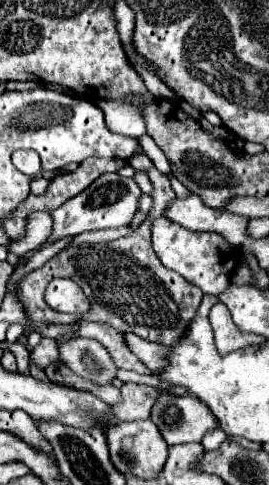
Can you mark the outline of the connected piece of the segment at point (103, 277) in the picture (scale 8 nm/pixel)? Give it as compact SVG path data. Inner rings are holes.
M156 167L151 168L147 175L153 184L155 204L139 230L113 242L69 246L53 256L45 266L25 276L21 288L29 288L29 292L23 292L21 300L23 304L39 304L39 322L73 324L79 322L79 318L89 318L89 322L105 322L119 332L133 332L147 342L157 342L163 346L171 346L181 338L195 316L203 292L191 282L185 282L185 278L181 278L175 270L165 268L151 246L151 222L153 218L165 216L165 206L169 206L176 195L168 177ZM69 274L77 274L77 282L81 282L83 290L97 290L97 302L93 300L91 310L85 314L57 312L49 308L43 298L45 288L53 278L69 278Z

